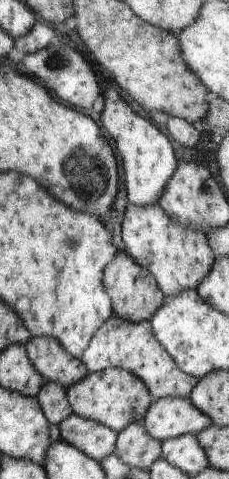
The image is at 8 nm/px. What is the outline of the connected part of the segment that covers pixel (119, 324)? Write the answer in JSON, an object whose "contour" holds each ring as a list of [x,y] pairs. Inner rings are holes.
{"contour":[[[118,315],[110,316],[110,320],[98,328],[81,359],[90,373],[105,371],[108,367],[131,372],[148,387],[153,402],[166,397],[188,398],[197,383],[194,376],[180,370],[159,340],[155,339],[149,321],[132,322],[118,318]]]}

